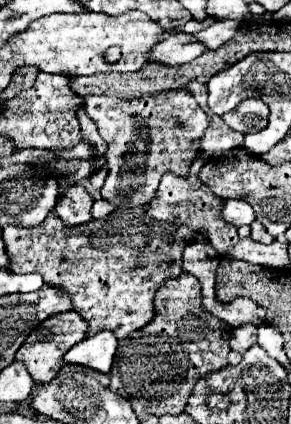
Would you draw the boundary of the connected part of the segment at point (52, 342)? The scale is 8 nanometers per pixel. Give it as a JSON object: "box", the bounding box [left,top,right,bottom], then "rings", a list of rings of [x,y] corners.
{"box":[16,311,88,383],"rings":[[[66,311],[60,315],[54,315],[46,321],[42,321],[24,341],[24,345],[18,349],[16,359],[22,361],[26,365],[26,369],[30,371],[32,379],[36,383],[42,381],[50,381],[62,367],[64,367],[64,355],[70,347],[74,347],[76,343],[80,343],[86,335],[88,335],[88,323],[84,323],[84,319],[80,319],[80,315],[76,315],[76,311]]]}

